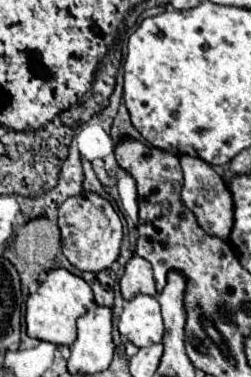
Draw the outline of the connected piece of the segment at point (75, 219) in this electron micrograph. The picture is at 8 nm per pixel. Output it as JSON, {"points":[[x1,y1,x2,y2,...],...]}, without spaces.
{"points":[[81,193,69,197,59,207,59,229,61,229,61,249,69,263,79,271,99,273,109,269,111,263,119,257,123,225,111,203,95,193]]}

